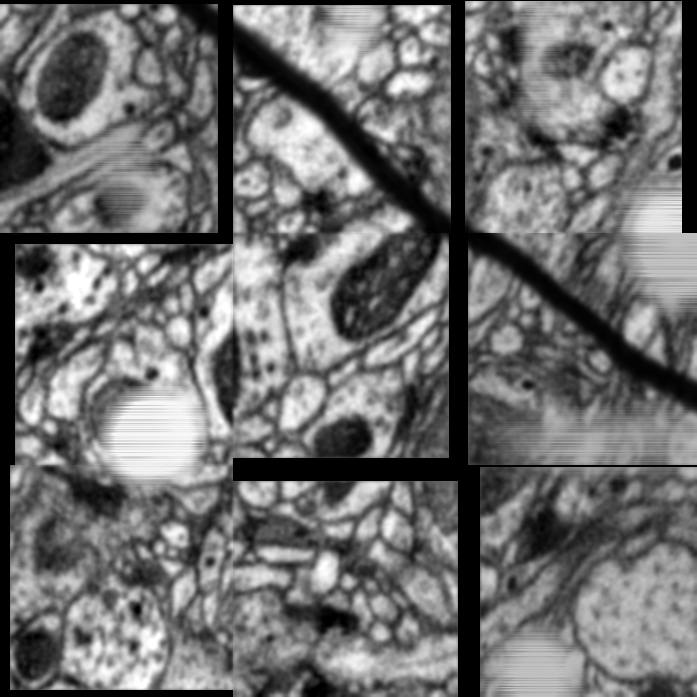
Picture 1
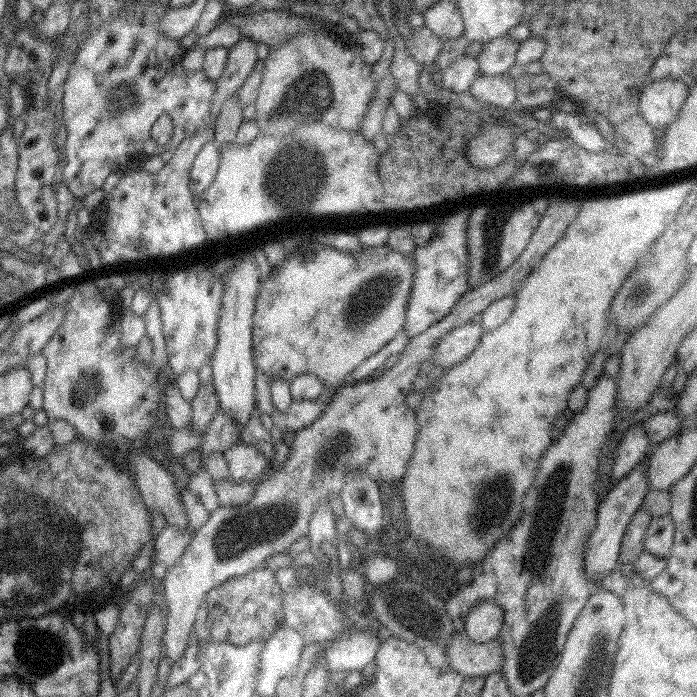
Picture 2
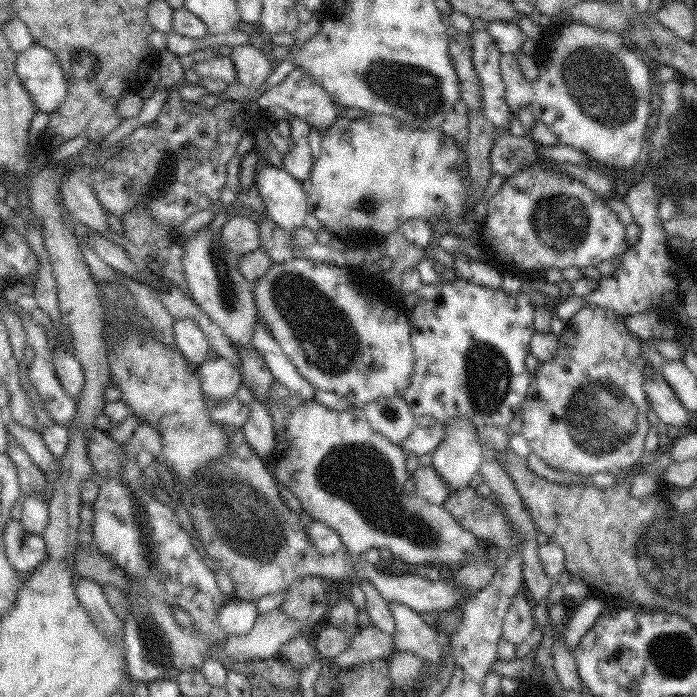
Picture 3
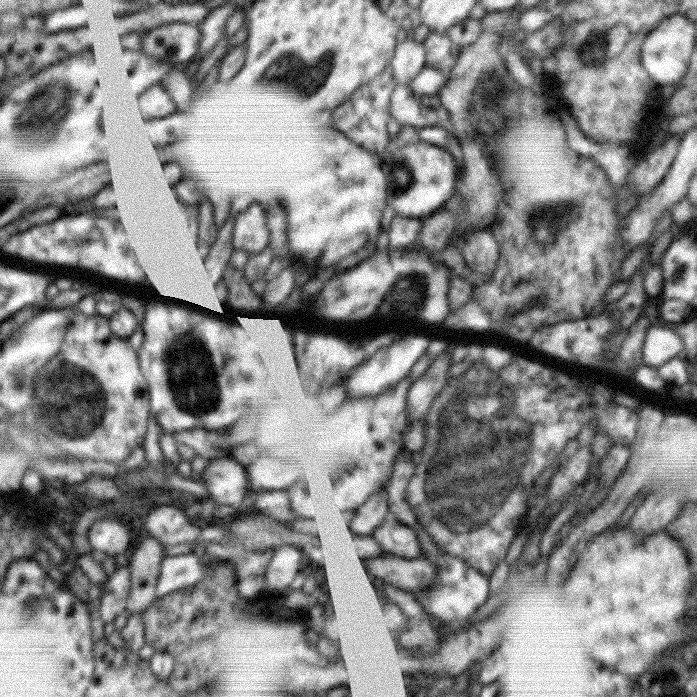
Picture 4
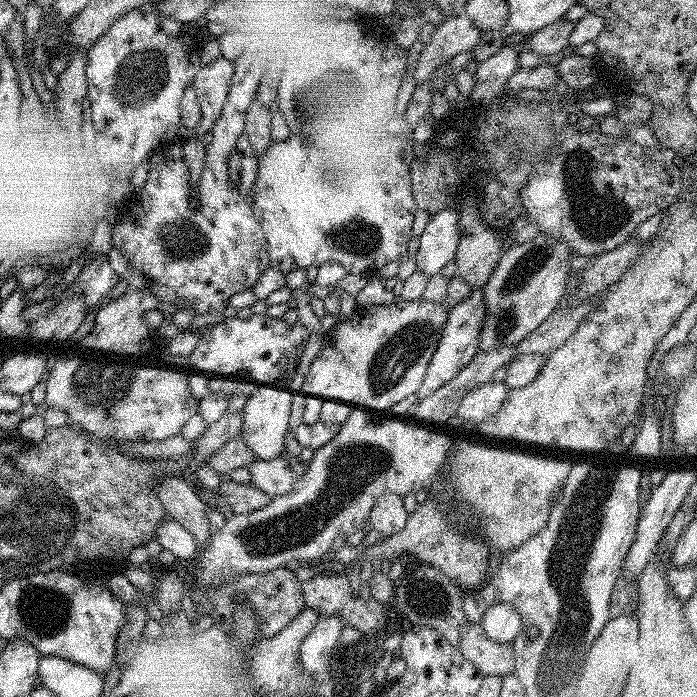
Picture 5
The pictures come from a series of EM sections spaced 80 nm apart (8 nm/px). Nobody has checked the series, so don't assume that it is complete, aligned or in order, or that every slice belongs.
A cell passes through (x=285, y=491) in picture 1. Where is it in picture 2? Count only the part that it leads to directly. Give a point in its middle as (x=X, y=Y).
(x=246, y=464)

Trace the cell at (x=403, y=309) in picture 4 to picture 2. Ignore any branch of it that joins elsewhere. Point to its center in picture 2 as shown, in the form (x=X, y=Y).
(x=324, y=316)

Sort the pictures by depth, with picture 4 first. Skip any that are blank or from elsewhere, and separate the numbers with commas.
4, 1, 3, 5, 2

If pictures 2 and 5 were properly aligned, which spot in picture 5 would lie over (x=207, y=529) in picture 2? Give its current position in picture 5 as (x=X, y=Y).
(x=226, y=528)

